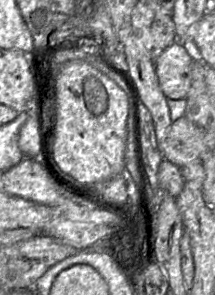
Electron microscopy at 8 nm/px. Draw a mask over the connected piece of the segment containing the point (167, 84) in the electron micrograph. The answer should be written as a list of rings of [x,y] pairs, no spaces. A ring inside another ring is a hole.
[[[192,41],[175,42],[154,61],[159,85],[167,99],[186,99],[191,87],[191,71],[193,60],[197,59],[196,49]]]

